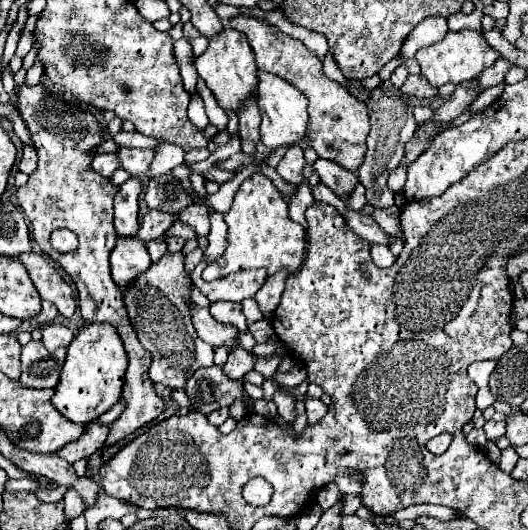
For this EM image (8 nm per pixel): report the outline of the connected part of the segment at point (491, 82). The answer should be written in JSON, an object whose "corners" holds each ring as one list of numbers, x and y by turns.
{"corners":[[500,57,492,67,484,69,484,71,480,73,480,77,478,77,480,87,486,89,486,87,494,87,494,85,502,83,502,81,504,81,504,75,506,75,506,71,508,71,510,67,512,67,512,63,510,63,508,59,502,59,502,57]]}

